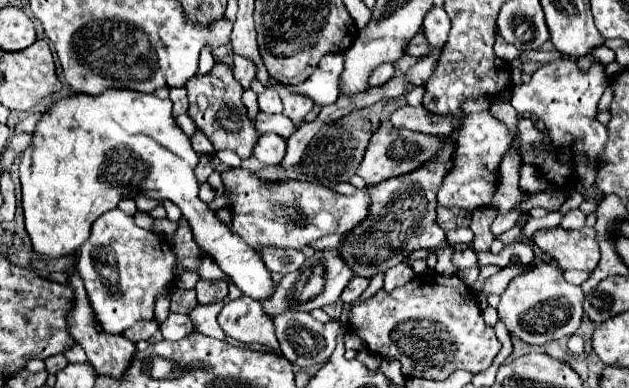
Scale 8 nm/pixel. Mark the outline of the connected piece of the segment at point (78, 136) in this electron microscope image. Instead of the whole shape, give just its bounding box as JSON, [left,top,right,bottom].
[20,90,274,302]

